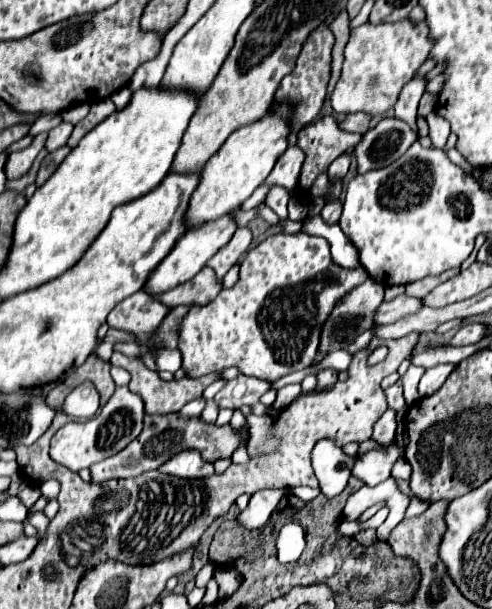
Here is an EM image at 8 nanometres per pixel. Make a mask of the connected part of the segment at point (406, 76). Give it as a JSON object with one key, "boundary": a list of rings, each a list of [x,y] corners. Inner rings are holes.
{"boundary":[[[402,19],[398,23],[370,25],[364,23],[350,31],[348,45],[344,49],[344,65],[340,81],[332,93],[332,109],[336,113],[356,113],[366,111],[372,117],[382,117],[388,109],[394,107],[400,89],[408,83],[416,69],[426,61],[432,49],[432,41],[428,39],[428,25],[410,23]]]}

